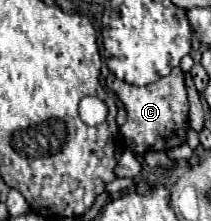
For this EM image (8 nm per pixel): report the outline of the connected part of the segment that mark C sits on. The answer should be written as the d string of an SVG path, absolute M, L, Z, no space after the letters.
M173 68L169 76L159 78L147 86L131 86L113 74L107 76L107 86L119 96L127 110L127 122L121 126L121 134L125 142L133 148L133 152L143 154L147 150L169 150L179 146L187 138L187 96L185 96L185 82L181 68Z

